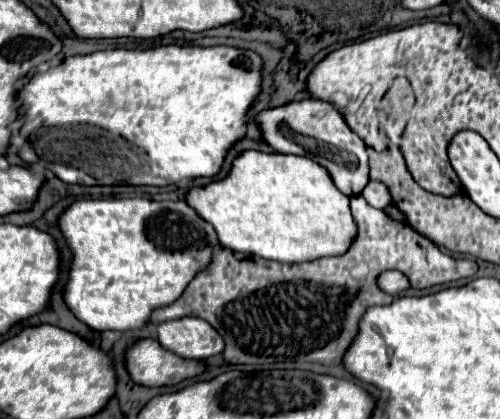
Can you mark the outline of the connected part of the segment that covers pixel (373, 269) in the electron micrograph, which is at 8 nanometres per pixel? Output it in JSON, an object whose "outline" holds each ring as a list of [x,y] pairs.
{"outline":[[[362,196],[350,198],[350,210],[356,222],[356,236],[350,242],[348,252],[342,256],[326,256],[306,264],[282,264],[274,260],[262,260],[258,256],[230,252],[226,248],[212,248],[210,264],[194,276],[178,302],[156,308],[150,314],[148,324],[160,324],[184,316],[206,320],[224,340],[222,356],[230,364],[272,364],[272,362],[320,362],[340,364],[342,352],[358,332],[358,320],[370,306],[390,304],[394,298],[384,294],[376,286],[376,278],[384,270],[400,270],[406,274],[412,288],[426,288],[460,278],[472,278],[478,270],[474,260],[454,260],[442,254],[436,244],[414,232],[406,222],[388,218],[382,210],[368,206]]]}

